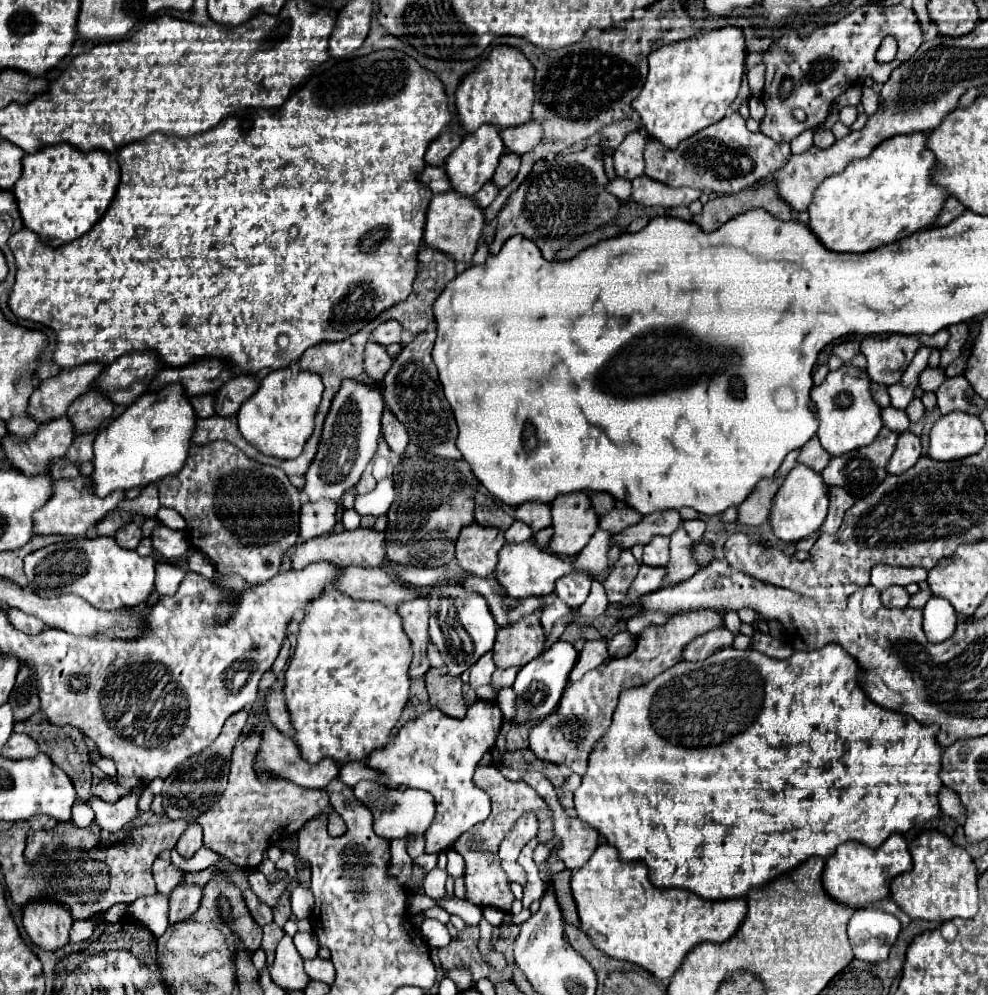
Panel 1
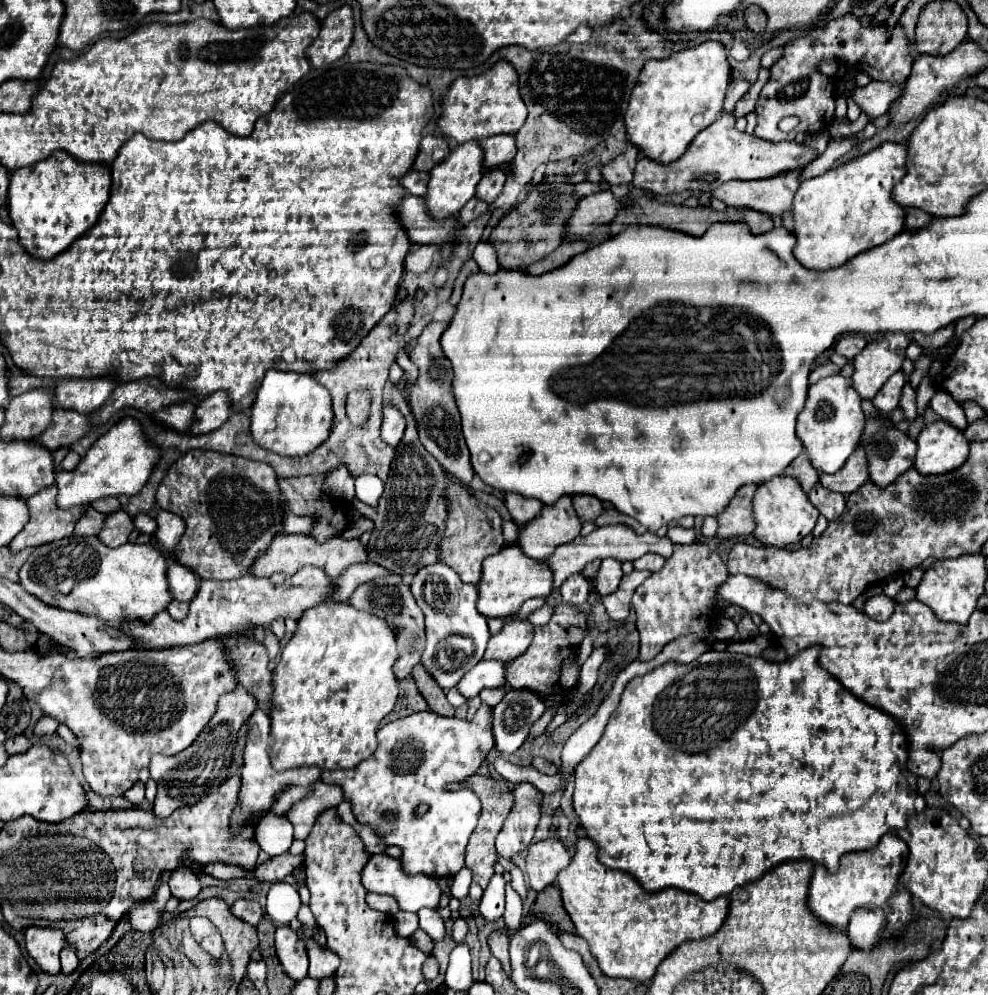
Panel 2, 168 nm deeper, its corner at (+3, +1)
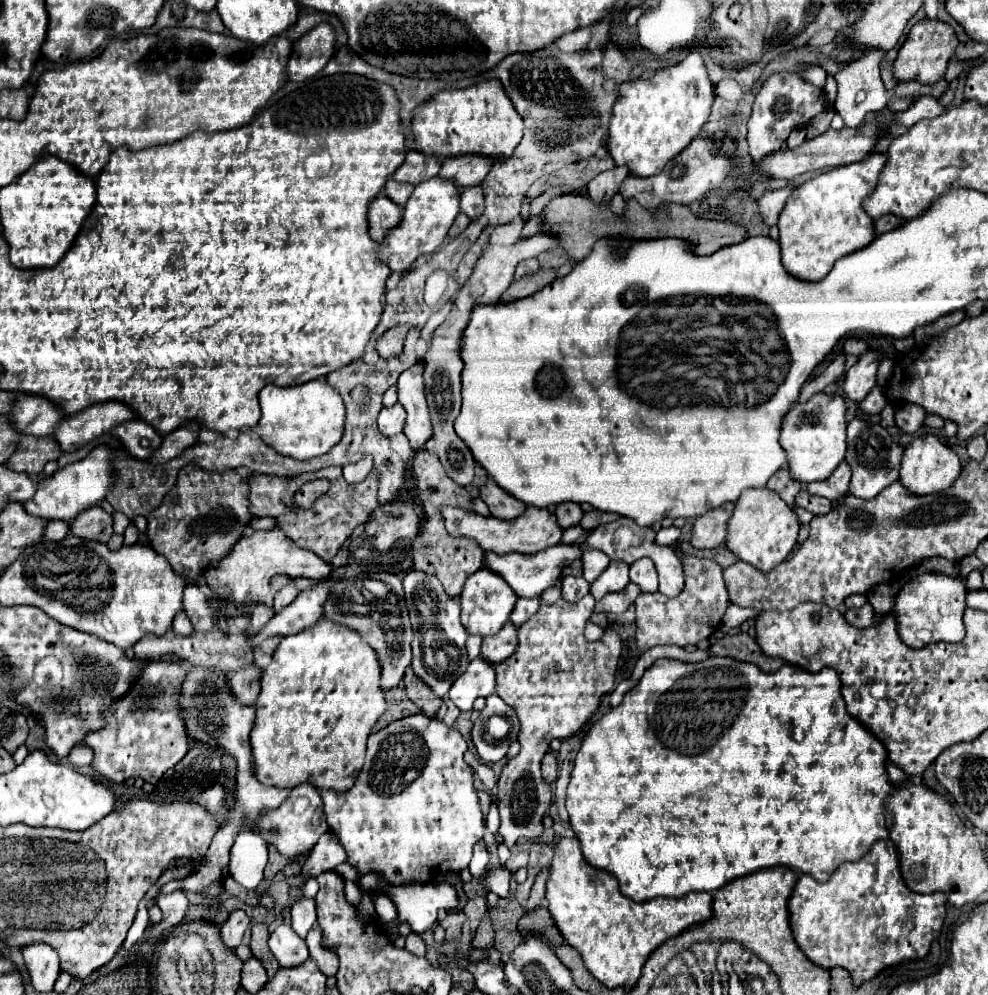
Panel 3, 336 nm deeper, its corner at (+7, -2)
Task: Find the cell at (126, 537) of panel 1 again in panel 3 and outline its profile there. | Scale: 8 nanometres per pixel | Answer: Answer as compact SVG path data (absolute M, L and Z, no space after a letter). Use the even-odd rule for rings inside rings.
M92 507L92 511L88 511L86 515L78 515L76 521L72 521L72 535L108 543L114 535L112 521L112 515L106 513L102 507Z

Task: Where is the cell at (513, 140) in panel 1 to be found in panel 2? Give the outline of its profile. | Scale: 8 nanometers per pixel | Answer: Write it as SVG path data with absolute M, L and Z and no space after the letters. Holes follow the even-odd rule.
M492 136L488 140L480 140L480 148L484 150L484 170L492 170L510 162L516 156L516 138Z

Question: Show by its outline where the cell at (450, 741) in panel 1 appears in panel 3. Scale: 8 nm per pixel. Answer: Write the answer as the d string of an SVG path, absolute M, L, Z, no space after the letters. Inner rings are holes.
M424 713L418 715L410 715L404 719L398 719L394 723L390 723L388 727L372 733L368 737L368 749L366 749L366 763L354 783L352 789L348 791L334 791L334 789L322 789L322 801L324 801L324 813L326 813L326 821L332 827L332 831L336 831L340 843L344 843L344 849L348 851L348 861L352 865L356 865L360 869L360 873L368 873L368 871L380 871L390 883L394 885L402 885L402 883L430 883L438 873L444 871L454 871L460 873L468 867L470 859L472 859L472 847L474 843L484 835L484 817L482 817L482 809L480 809L480 799L478 793L474 789L474 771L472 767L464 761L464 751L466 751L466 739L452 727L448 727L446 723L438 721L438 719L430 719Z

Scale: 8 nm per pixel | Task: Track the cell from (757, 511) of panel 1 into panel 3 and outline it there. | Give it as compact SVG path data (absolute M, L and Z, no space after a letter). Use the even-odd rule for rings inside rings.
M726 503L716 511L708 511L694 521L694 537L692 545L698 549L714 549L726 543L728 535L728 521L734 511L734 503Z

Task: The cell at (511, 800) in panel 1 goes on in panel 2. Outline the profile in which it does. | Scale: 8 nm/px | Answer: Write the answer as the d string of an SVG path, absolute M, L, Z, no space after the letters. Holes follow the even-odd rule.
M472 776L468 782L468 786L472 786L472 790L478 794L480 802L482 802L482 814L480 814L480 820L478 820L478 826L476 830L472 832L470 836L470 842L468 842L468 848L466 848L466 866L472 870L474 874L474 882L478 882L482 888L488 886L492 874L494 874L494 864L496 864L496 848L494 848L494 840L512 808L512 802L514 802L514 796L512 796L512 790L508 788L508 784L504 780L494 780L494 778L486 778L486 776Z

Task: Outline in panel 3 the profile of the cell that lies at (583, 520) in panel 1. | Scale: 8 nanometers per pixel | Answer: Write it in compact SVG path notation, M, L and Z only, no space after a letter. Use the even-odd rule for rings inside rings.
M528 505L528 509L524 511L524 515L520 515L520 519L512 519L512 521L504 521L504 519L496 519L496 517L482 517L478 513L468 513L468 511L456 509L456 507L446 507L442 513L446 519L448 533L472 537L480 543L480 547L484 547L486 551L496 551L498 555L506 555L506 553L532 555L532 553L544 551L552 545L558 545L562 539L562 533L564 533L564 529L558 525L558 519L552 511L532 507L532 505Z

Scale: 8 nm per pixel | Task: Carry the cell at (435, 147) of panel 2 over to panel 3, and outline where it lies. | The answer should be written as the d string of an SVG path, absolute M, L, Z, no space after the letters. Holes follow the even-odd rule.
M410 149L406 155L406 161L402 163L400 169L396 169L396 173L392 175L392 179L396 181L404 181L404 183L422 183L424 179L432 179L438 175L440 171L440 161L436 155L426 155L420 151Z

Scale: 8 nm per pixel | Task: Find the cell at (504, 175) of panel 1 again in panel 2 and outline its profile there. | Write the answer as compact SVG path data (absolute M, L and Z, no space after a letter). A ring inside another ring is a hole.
M494 168L494 170L484 172L480 184L476 186L476 198L492 204L498 198L498 194L502 192L504 182L506 182L506 174L502 170Z

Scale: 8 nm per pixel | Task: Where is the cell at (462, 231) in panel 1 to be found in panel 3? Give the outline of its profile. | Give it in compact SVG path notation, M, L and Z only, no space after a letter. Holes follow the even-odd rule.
M380 193L368 209L368 225L370 225L370 235L374 241L382 243L386 235L402 221L402 207L396 205L392 199L388 199L384 193Z

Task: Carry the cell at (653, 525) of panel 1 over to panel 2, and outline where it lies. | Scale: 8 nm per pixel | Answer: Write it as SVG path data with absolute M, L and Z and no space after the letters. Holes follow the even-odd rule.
M614 524L614 526L596 528L596 530L594 530L592 534L588 534L588 536L578 536L576 540L558 546L556 552L552 552L552 556L548 556L548 558L544 560L544 564L552 570L552 576L554 576L554 578L552 578L552 586L554 586L554 590L556 590L556 588L560 588L560 584L562 584L568 576L578 574L588 562L592 562L592 560L596 560L596 558L600 558L600 560L604 560L604 558L616 558L618 562L626 562L626 560L634 562L634 560L638 560L640 556L644 556L644 554L648 554L648 552L658 554L658 556L662 556L662 558L668 558L668 556L672 556L672 546L674 546L674 544L672 544L666 536L656 536L656 534L652 534L652 532L636 534L636 532L634 532L630 526L626 526L626 524Z

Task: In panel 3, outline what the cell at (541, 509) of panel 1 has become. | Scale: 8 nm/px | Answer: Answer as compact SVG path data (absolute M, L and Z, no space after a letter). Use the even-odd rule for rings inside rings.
M488 479L486 485L480 489L480 499L490 507L494 517L506 519L506 521L518 519L526 509L526 503L522 503L516 497L512 497L510 493L506 493L492 479Z

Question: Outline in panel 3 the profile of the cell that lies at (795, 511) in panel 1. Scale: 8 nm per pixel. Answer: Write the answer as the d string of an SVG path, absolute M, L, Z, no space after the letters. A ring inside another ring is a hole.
M748 489L736 501L736 511L732 513L732 523L728 523L728 549L742 561L754 565L760 571L772 571L778 567L794 549L800 519L788 503L780 499L772 489Z

